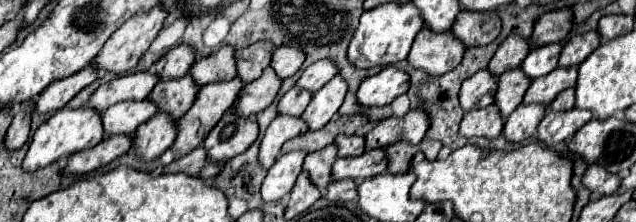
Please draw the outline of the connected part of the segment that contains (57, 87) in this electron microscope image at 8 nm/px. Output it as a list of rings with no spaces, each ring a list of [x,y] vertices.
[[[89,64],[87,70],[79,70],[79,74],[73,74],[71,78],[63,78],[63,82],[53,82],[51,86],[47,86],[47,90],[43,90],[43,94],[39,94],[35,102],[35,110],[39,114],[47,114],[51,110],[57,112],[93,80],[97,80],[97,70],[95,64]]]

